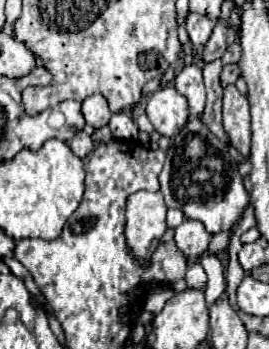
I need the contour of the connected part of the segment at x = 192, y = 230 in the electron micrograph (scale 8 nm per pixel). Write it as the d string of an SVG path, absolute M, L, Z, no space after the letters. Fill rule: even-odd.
M185 219L175 229L175 243L189 257L189 261L199 259L207 251L211 237L213 235L205 229L205 225L195 219Z

